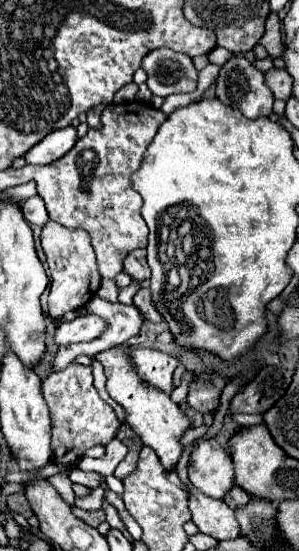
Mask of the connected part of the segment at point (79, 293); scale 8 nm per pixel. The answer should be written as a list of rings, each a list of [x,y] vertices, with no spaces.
[[[49,221],[41,231],[41,249],[45,253],[51,271],[51,293],[49,293],[49,315],[53,319],[63,317],[67,311],[85,307],[85,303],[95,295],[95,287],[101,283],[97,271],[95,251],[89,241],[89,233],[81,229],[63,229],[59,223]]]

